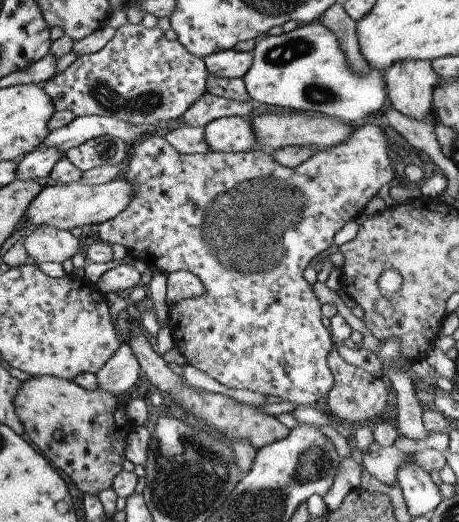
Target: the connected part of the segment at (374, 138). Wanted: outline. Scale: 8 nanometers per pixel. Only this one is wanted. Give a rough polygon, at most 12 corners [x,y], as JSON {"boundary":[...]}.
{"boundary":[[382,117],[294,168],[145,135],[98,225],[150,269],[181,360],[313,406],[307,263],[388,184]]}

